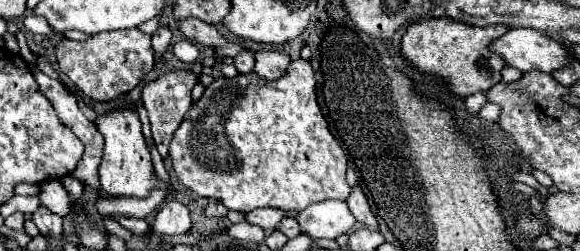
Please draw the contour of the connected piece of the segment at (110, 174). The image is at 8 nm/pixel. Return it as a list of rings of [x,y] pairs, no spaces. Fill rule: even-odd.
[[[136,107],[114,109],[100,117],[96,117],[96,127],[104,137],[104,157],[100,163],[100,185],[106,191],[106,197],[116,195],[132,195],[132,197],[148,197],[154,187],[166,191],[164,183],[156,177],[150,151],[142,137],[142,123]]]

